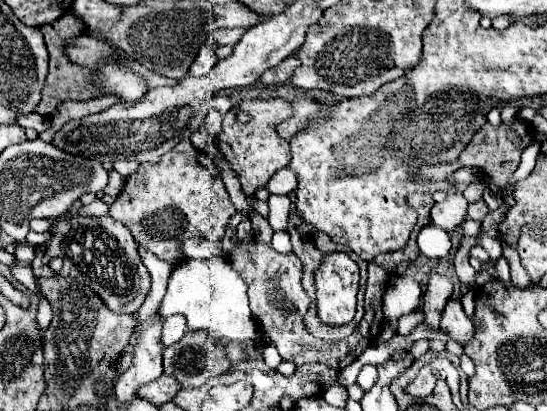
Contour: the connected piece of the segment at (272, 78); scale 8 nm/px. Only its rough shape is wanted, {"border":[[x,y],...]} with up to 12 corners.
{"border":[[295,55],[261,75],[265,85],[281,85],[293,75]]}

